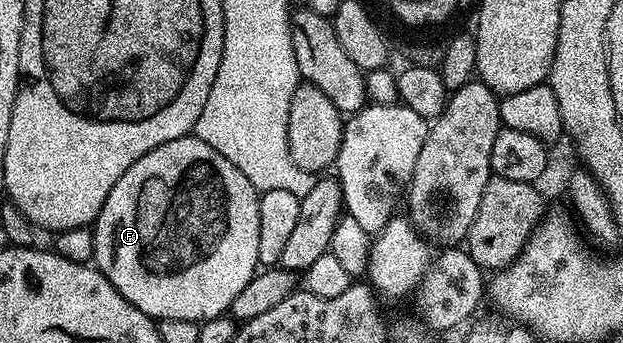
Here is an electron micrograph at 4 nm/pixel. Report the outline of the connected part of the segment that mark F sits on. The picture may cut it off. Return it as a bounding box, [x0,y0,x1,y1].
[93,134,260,322]

